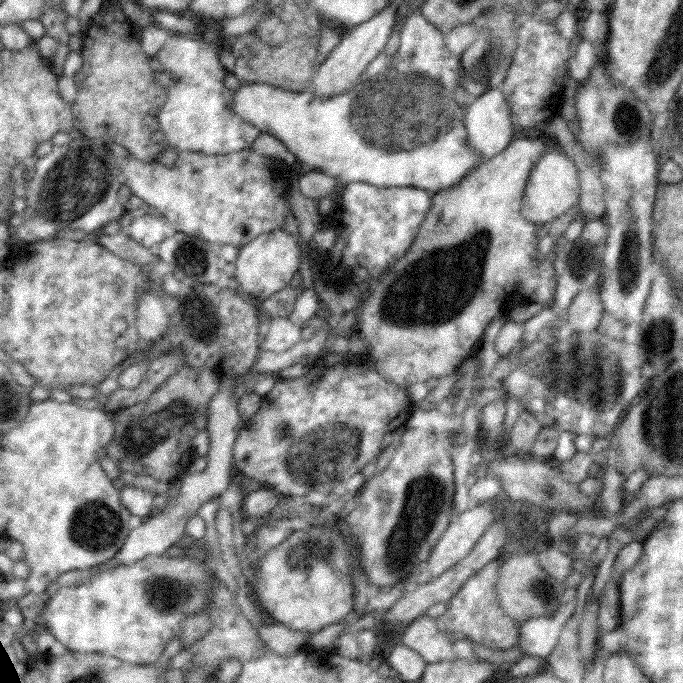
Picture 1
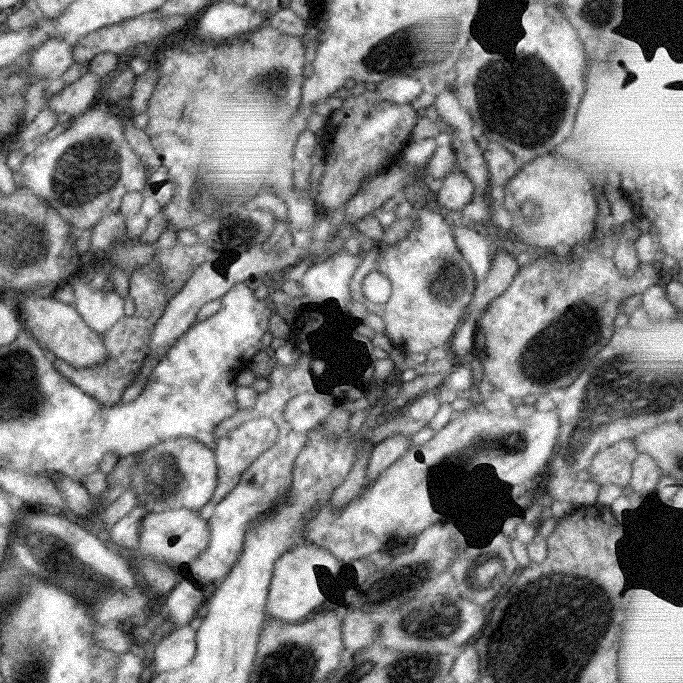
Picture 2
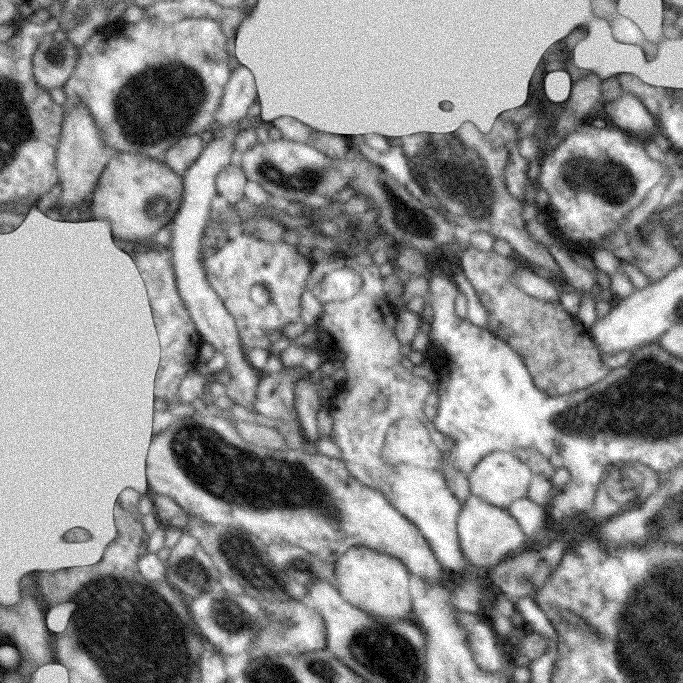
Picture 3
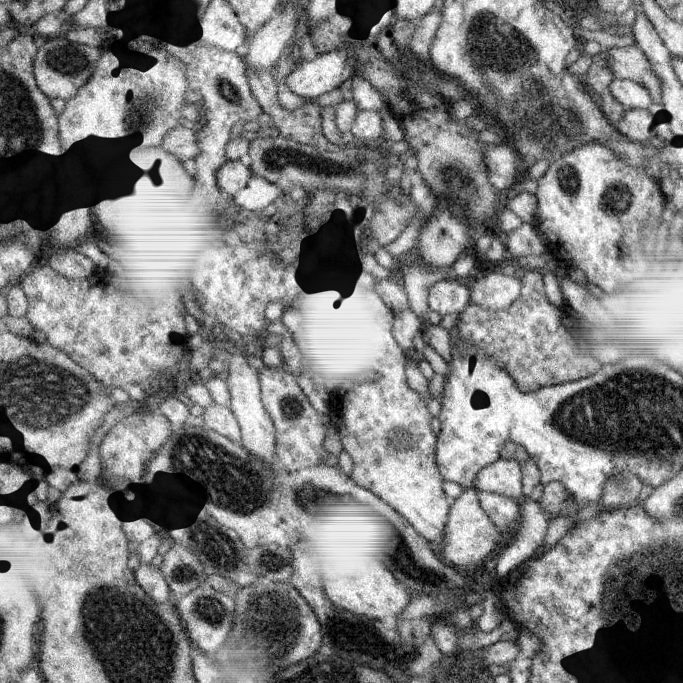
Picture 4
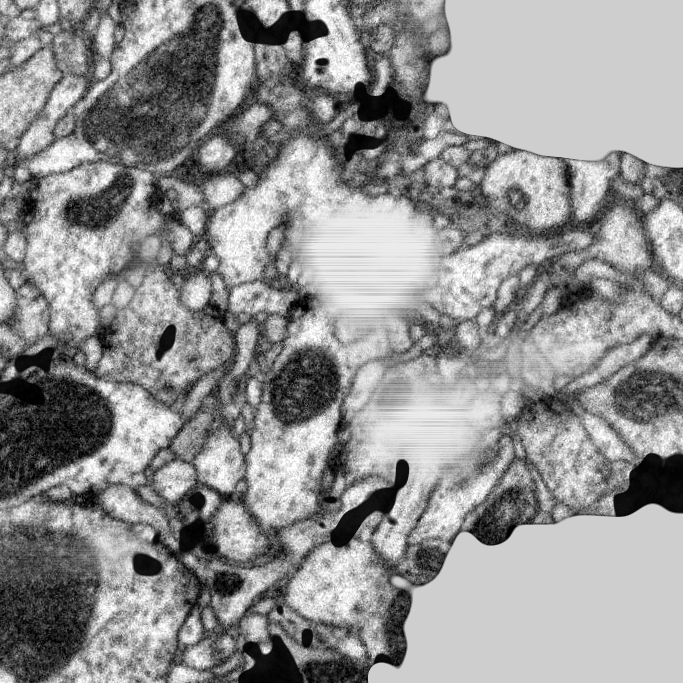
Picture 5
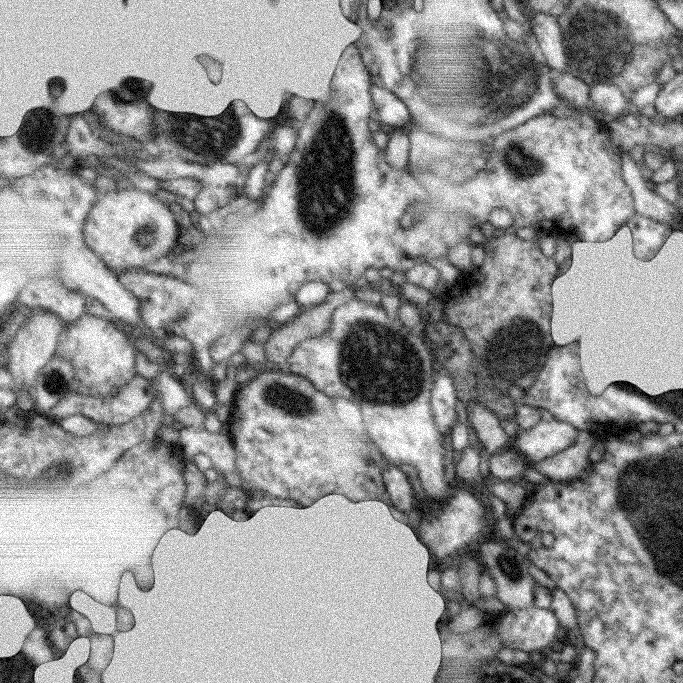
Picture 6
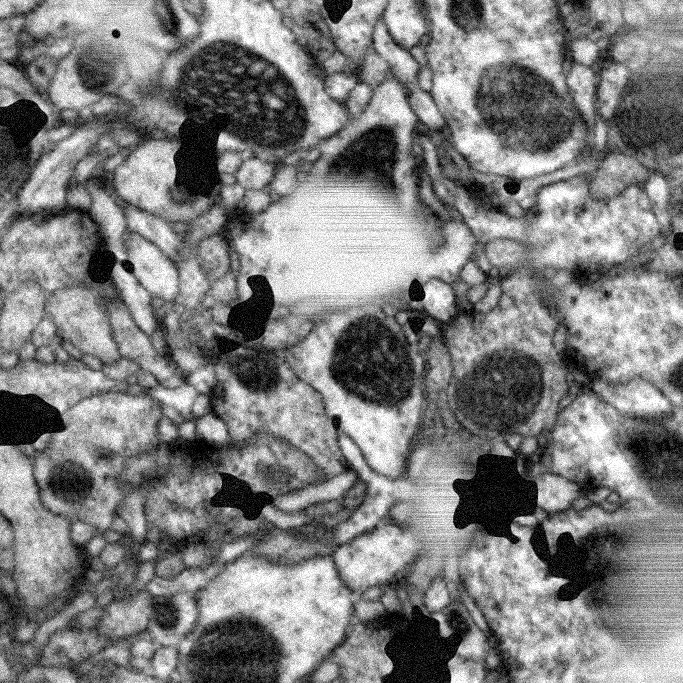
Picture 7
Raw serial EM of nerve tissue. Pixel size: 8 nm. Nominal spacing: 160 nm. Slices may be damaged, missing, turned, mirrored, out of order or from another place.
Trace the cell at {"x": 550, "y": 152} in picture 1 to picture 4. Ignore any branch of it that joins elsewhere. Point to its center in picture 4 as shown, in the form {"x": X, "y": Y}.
{"x": 354, "y": 581}

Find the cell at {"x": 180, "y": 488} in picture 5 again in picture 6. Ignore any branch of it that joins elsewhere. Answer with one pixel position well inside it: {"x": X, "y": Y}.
{"x": 549, "y": 438}

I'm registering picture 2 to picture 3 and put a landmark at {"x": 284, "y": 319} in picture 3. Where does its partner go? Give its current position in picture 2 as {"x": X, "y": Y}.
{"x": 398, "y": 319}

